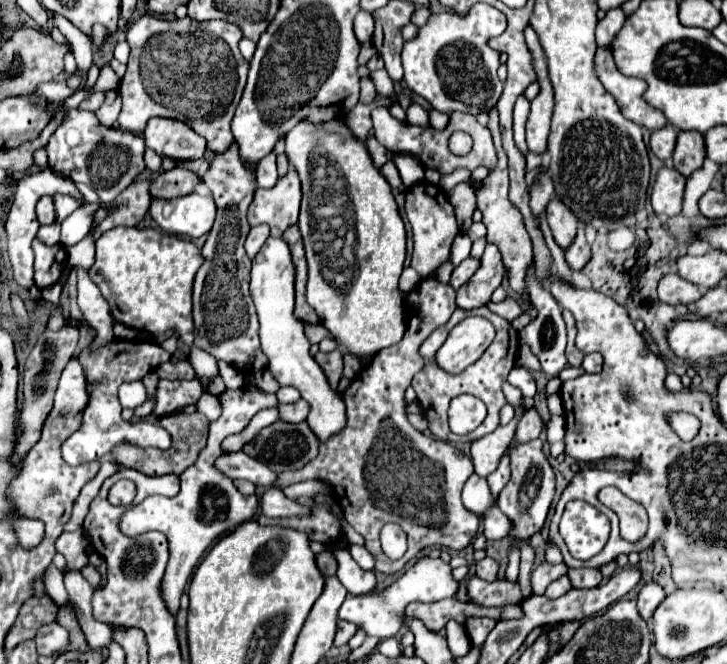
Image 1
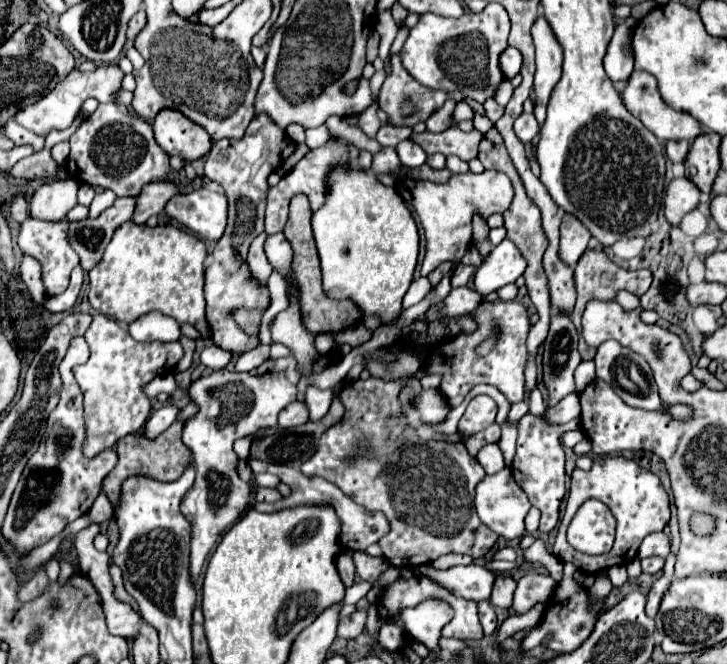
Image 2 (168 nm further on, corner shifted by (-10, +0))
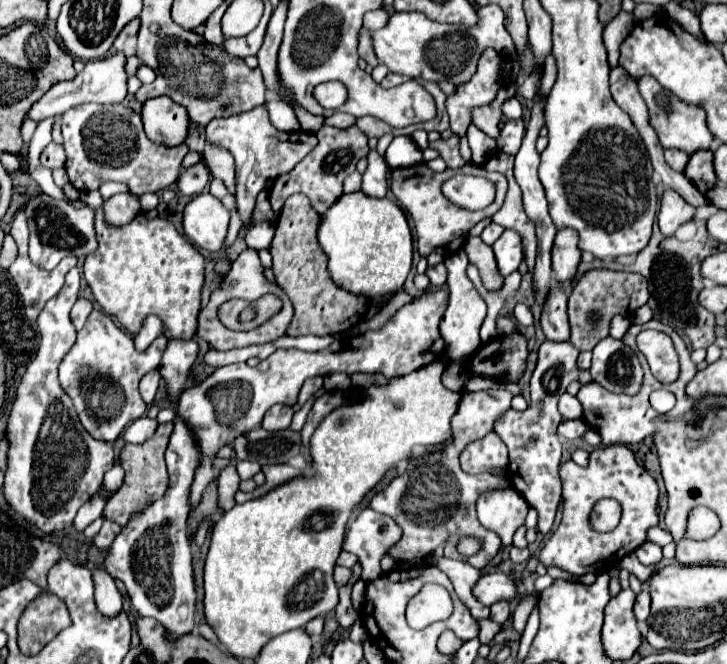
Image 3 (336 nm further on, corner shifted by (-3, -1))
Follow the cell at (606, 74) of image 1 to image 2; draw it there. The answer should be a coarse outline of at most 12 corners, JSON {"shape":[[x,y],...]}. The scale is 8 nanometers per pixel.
{"shape":[[649,72],[621,90],[625,108],[659,140],[689,140],[701,126],[669,108]]}

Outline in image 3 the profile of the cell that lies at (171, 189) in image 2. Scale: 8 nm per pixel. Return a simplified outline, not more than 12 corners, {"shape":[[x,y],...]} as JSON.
{"shape":[[120,193],[104,201],[104,219],[130,223],[142,209],[138,197]]}

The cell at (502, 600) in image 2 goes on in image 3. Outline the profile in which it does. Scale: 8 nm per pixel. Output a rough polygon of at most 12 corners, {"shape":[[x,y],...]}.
{"shape":[[494,603],[490,619],[502,625],[510,617],[510,603]]}

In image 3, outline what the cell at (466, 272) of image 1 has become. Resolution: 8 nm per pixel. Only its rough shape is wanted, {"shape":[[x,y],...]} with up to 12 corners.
{"shape":[[444,263],[426,269],[430,287],[440,289],[446,283]]}

